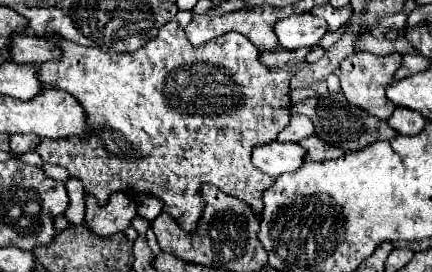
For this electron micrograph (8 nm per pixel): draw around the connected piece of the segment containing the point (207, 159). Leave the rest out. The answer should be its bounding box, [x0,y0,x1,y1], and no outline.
[37,20,291,232]

